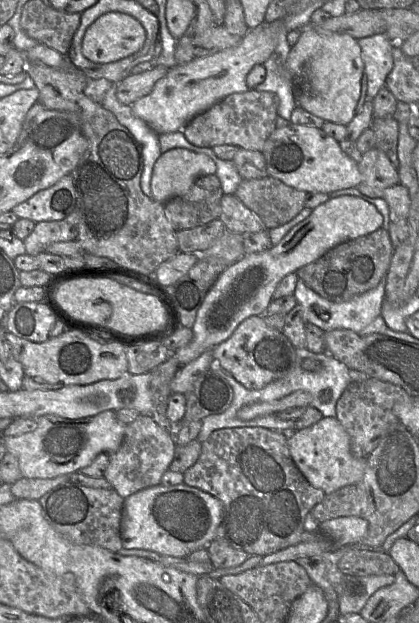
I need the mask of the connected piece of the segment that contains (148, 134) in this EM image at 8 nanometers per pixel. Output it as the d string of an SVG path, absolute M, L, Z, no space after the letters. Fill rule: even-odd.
M113 84L106 92L101 101L101 105L106 110L110 111L118 122L130 132L140 148L143 159L140 188L146 197L152 199L150 188L152 170L155 162L162 154L159 147L159 135L143 120L133 114L131 105L124 105L117 99L116 85L117 84Z

